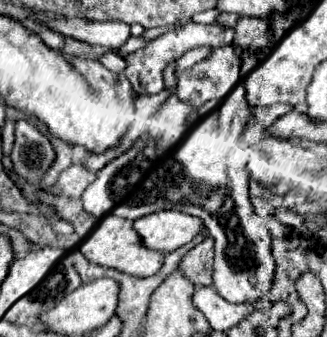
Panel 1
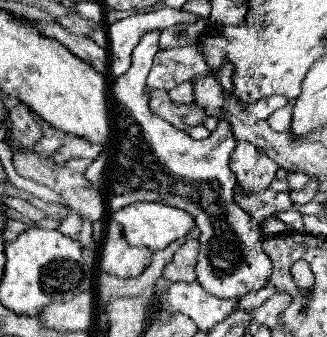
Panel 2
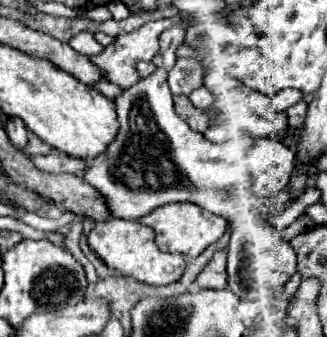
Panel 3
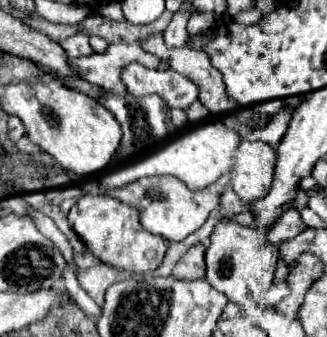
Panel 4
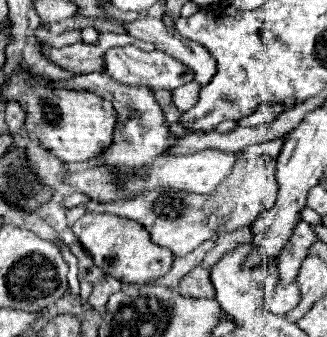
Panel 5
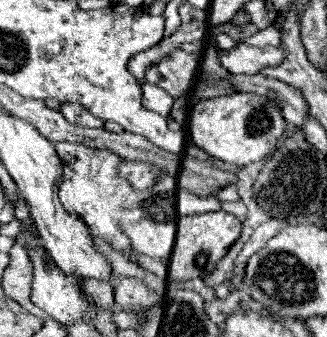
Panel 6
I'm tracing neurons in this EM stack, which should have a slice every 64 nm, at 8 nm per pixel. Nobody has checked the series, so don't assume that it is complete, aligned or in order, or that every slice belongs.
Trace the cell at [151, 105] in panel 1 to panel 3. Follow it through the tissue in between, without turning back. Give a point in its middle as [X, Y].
[111, 91]

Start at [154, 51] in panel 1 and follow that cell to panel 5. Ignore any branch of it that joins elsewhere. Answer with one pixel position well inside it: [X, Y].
[84, 58]

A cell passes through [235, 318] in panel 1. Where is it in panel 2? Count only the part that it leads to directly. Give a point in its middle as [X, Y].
[188, 299]

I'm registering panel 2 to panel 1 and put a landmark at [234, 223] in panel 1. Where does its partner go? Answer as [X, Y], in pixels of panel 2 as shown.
[222, 218]

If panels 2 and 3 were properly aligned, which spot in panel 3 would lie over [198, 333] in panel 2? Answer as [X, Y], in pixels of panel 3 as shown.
[232, 335]

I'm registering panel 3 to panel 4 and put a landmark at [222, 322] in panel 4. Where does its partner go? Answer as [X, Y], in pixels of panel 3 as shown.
[246, 335]

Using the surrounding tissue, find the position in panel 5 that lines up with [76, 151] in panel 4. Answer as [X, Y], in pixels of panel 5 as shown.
[70, 136]

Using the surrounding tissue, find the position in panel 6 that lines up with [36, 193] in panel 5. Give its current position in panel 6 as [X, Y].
[278, 191]

